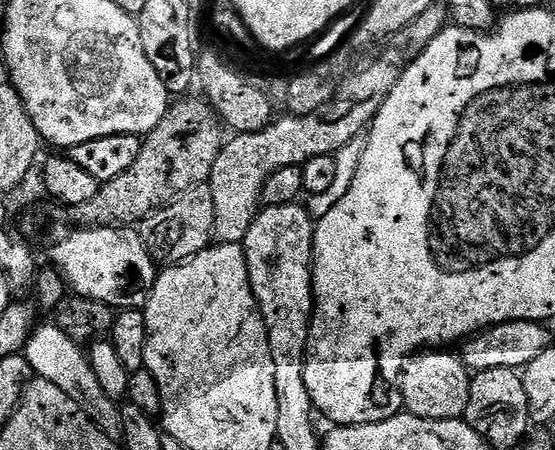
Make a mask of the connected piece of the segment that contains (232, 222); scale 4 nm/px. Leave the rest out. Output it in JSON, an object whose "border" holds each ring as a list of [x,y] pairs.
{"border":[[[372,61],[357,73],[349,72],[336,88],[334,99],[314,115],[277,116],[264,130],[236,133],[225,140],[210,178],[216,195],[216,222],[212,240],[217,245],[239,245],[246,239],[262,208],[266,179],[282,167],[302,167],[318,155],[336,155],[363,134],[378,115],[386,95],[400,78],[401,66],[392,61]]]}

